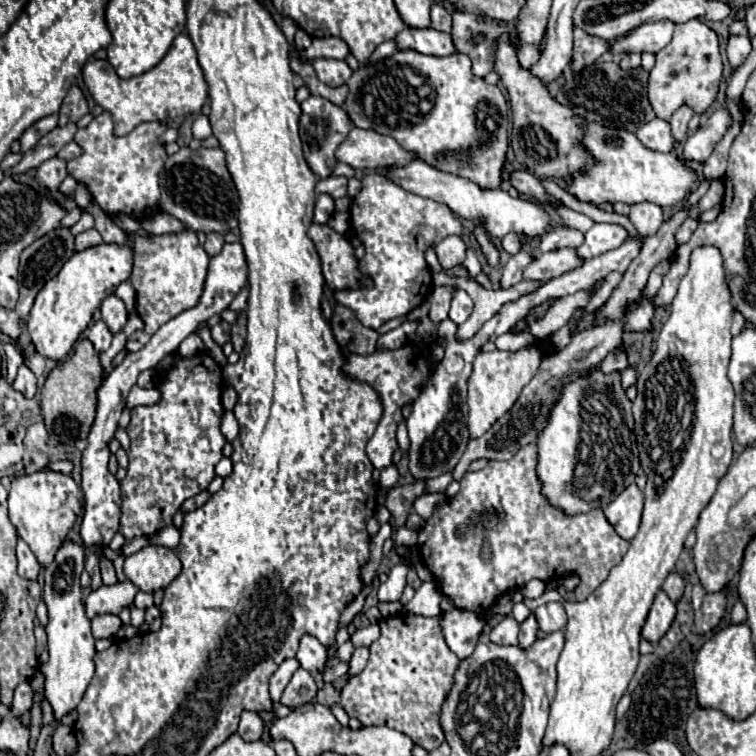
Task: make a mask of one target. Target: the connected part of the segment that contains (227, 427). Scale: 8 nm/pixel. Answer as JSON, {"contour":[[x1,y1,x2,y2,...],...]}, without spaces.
{"contour":[[226,411,226,413,224,413,220,429,222,429,222,433,224,433,224,437,226,437,228,441,232,441,232,439,238,435,238,423,236,423,232,411]]}

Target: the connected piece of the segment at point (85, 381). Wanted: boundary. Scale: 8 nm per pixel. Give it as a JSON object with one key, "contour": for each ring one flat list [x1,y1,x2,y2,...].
{"contour":[[88,339,78,341,74,345,72,357,68,357,64,363,58,363,42,387,40,405,50,437,56,437,60,443,74,447,82,447,86,443,96,413,96,391,102,381,104,367,100,363,100,355,94,351,94,345,90,345]]}

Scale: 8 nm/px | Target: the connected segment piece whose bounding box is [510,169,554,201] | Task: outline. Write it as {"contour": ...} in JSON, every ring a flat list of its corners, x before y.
{"contour":[[526,169,512,171,512,173,510,173,510,183,512,183,520,193,532,193,532,195,534,195,536,199,540,199,540,201,546,201,546,199,554,201,554,199,544,191,544,187,540,185,540,179,534,177,532,173,528,173]]}

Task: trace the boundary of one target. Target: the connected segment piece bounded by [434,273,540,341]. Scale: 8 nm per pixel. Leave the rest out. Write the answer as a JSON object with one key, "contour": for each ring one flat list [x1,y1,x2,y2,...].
{"contour":[[438,273,434,275,434,285,458,285,460,289,464,289,472,299,474,299,474,311,468,317,466,323,462,323,456,329,456,339,458,341,468,341,470,337,474,337,474,333,508,301,516,301,520,295,534,291,540,283,534,281,520,281,518,285,510,287,510,289,486,289,482,285,478,285,476,281,466,281,466,279,452,279,446,273]]}

